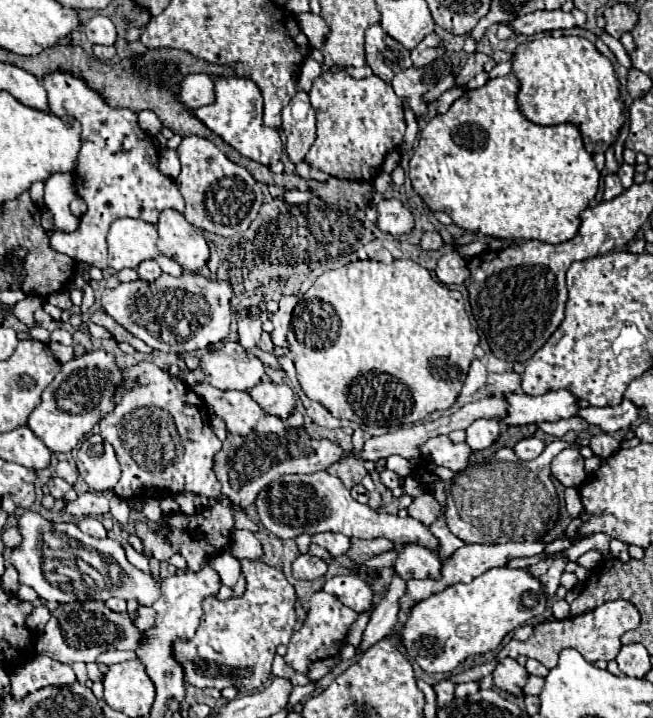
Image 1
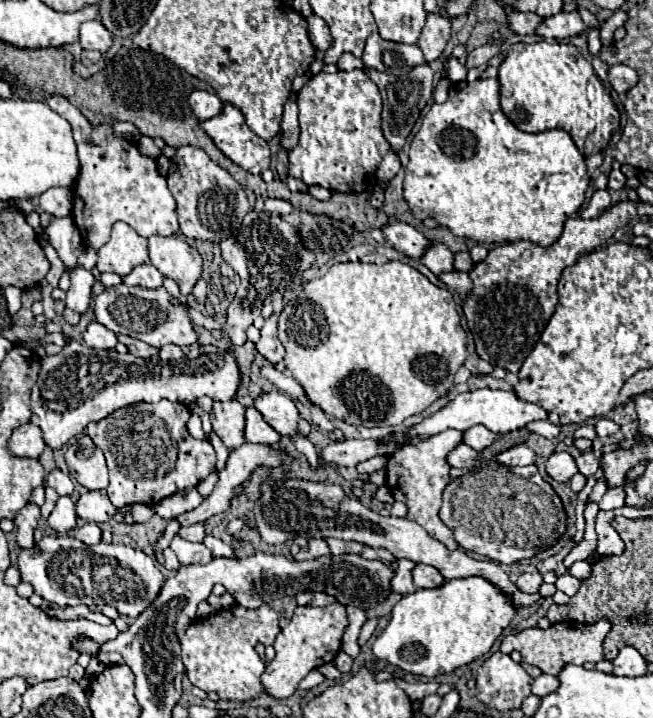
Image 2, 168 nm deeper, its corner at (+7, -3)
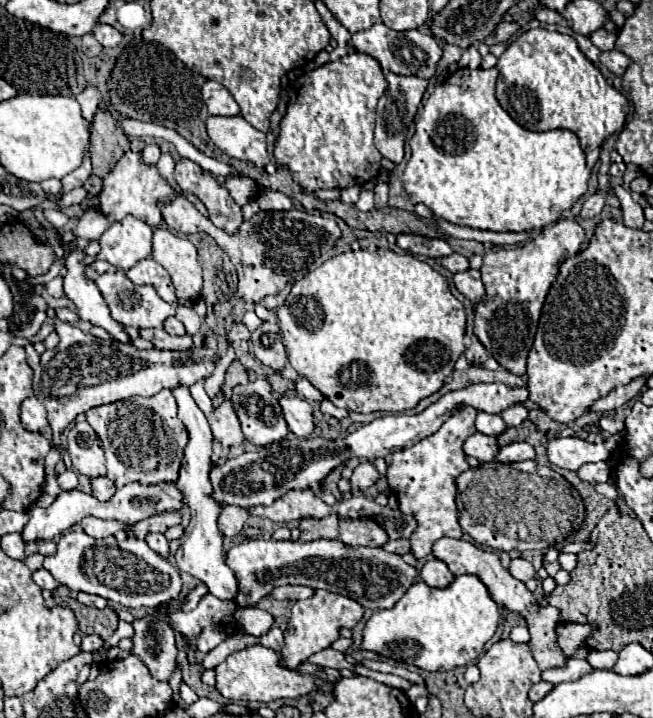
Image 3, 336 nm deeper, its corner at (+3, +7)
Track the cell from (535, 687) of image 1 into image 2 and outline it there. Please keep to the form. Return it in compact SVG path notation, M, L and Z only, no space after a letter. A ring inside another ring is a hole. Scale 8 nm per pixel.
M542 674L542 676L538 676L538 678L532 682L532 694L538 696L538 698L542 698L542 696L554 692L556 688L558 688L558 680L556 680L556 676Z

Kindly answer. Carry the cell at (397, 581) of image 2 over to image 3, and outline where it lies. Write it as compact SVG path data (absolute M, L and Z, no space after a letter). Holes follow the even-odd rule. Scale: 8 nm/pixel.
M460 406L442 426L438 432L426 436L412 448L404 448L398 452L388 454L386 466L388 466L388 486L398 498L398 506L402 514L410 514L416 518L418 526L410 536L412 554L416 558L424 558L430 554L432 544L438 538L462 538L462 528L458 524L460 514L456 508L456 478L468 470L466 454L462 450L462 444L468 436L476 432L474 418L478 410L472 406Z

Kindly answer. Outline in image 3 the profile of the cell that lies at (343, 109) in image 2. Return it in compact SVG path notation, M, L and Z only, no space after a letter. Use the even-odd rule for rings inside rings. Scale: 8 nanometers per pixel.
M360 52L342 56L336 62L324 64L310 72L300 74L288 92L288 108L280 120L280 134L274 142L274 158L280 166L292 172L296 184L304 190L314 192L318 188L348 188L354 184L366 184L380 172L382 154L374 146L374 114L376 102L384 94L388 82L376 58Z

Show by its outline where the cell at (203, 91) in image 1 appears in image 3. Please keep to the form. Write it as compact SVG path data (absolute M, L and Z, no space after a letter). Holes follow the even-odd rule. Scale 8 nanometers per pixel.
M206 80L206 84L202 86L202 98L208 106L210 116L238 116L240 114L240 106L232 98L232 94L214 80Z

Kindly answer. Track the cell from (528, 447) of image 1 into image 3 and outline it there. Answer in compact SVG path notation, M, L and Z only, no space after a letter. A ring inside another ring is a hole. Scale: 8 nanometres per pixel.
M514 442L496 454L498 462L522 462L522 460L532 460L534 458L534 448L528 442Z

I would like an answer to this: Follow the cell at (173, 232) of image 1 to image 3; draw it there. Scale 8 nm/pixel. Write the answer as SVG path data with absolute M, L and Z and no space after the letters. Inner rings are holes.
M154 230L152 258L166 268L172 278L176 298L194 304L202 292L202 268L190 240L170 230Z

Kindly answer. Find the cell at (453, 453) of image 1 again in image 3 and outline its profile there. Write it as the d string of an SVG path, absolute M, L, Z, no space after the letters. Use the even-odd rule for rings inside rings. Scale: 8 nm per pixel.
M480 432L472 434L464 444L464 452L468 456L478 458L480 462L492 462L494 456L498 454L498 450L500 450L500 446L496 442L496 436L486 436Z

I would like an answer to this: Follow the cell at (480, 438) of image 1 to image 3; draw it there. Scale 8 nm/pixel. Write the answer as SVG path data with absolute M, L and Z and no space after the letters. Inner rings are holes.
M478 412L476 416L476 430L482 434L490 436L500 436L506 430L506 422L498 414L488 414L488 412Z

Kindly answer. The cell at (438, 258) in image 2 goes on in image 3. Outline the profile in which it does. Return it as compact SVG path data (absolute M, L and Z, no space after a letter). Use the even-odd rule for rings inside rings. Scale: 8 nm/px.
M452 254L448 258L442 258L442 266L446 270L450 270L452 274L456 272L466 272L468 270L468 260L462 254Z

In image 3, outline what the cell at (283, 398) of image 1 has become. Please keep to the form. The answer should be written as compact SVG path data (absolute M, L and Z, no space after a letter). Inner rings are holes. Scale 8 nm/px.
M282 396L280 406L284 410L284 418L286 418L290 430L296 436L306 438L312 434L314 418L312 418L312 406L308 400L302 400L298 396Z

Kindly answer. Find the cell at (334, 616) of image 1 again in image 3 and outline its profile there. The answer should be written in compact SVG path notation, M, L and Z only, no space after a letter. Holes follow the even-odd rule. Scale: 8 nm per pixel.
M316 590L310 598L296 600L292 606L290 624L284 632L284 642L286 642L282 650L284 666L298 668L298 664L306 660L310 654L316 654L328 648L338 638L340 628L352 628L356 622L362 620L362 614L364 614L364 608L358 602L328 590Z

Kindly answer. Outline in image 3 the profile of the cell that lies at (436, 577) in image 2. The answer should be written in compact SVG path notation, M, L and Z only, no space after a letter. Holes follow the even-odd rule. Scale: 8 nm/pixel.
M438 558L428 560L428 562L422 566L420 578L422 578L428 586L432 586L432 588L446 588L446 586L450 586L450 584L454 582L452 572L450 572L448 566L446 566L442 560L438 560Z

